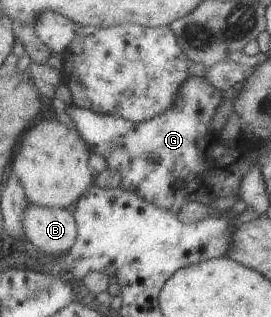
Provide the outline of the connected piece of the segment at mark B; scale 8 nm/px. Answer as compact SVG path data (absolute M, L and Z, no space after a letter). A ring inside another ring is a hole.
M29 204L24 209L26 239L56 259L71 251L78 239L75 214L68 209Z

